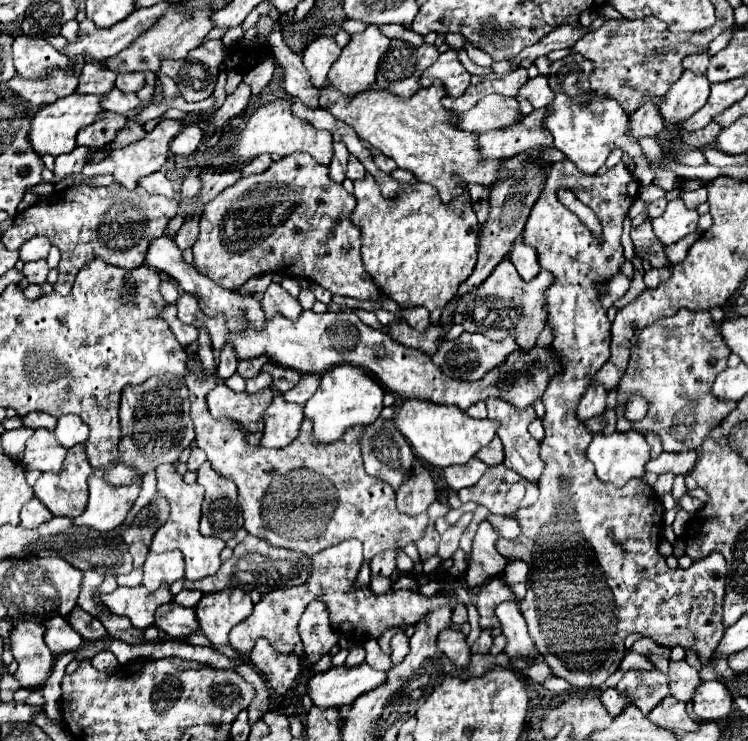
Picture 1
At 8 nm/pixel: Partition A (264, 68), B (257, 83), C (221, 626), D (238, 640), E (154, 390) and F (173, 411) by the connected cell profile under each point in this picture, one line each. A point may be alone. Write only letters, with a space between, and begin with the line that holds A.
A B
C
D
E F

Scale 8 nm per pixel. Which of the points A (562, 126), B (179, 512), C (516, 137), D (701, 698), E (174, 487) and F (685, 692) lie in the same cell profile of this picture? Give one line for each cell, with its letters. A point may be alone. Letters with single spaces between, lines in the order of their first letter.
A
B E
C
D
F

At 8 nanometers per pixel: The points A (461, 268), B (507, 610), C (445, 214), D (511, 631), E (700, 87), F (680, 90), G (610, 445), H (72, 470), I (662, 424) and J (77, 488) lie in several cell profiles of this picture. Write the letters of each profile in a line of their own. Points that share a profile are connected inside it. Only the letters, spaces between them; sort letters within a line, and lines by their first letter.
A C
B D
E F
G
H J
I

